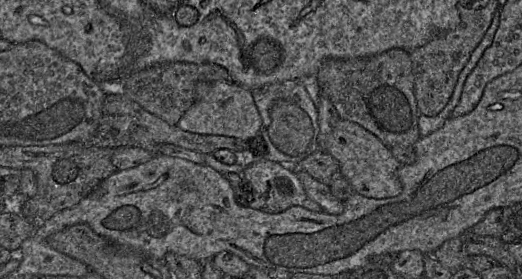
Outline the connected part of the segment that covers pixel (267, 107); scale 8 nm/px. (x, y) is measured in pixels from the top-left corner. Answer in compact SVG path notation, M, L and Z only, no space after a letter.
M301 81L279 82L251 91L262 120L259 134L265 142L264 153L255 155L252 163L265 159L296 170L303 159L319 149L316 105Z

